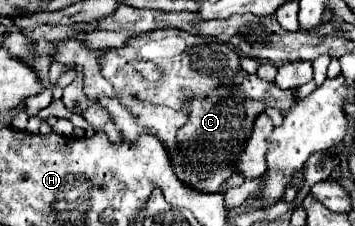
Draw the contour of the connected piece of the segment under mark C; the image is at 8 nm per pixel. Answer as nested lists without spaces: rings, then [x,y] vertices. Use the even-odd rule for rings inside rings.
[[[154,32],[152,36],[140,36],[136,40],[130,40],[126,48],[118,48],[118,50],[110,48],[106,52],[106,56],[100,60],[100,68],[102,68],[102,76],[112,82],[112,86],[118,94],[130,92],[138,100],[146,100],[152,104],[162,104],[162,106],[170,106],[170,108],[180,110],[184,106],[184,92],[182,90],[190,88],[192,92],[196,92],[196,100],[192,100],[192,104],[190,104],[188,124],[184,128],[180,128],[180,132],[178,132],[180,148],[170,154],[170,162],[172,162],[176,176],[186,186],[196,188],[200,192],[218,192],[220,186],[228,178],[234,176],[232,166],[236,164],[236,160],[244,148],[246,136],[252,130],[256,114],[260,114],[268,106],[288,110],[296,104],[296,92],[294,90],[282,90],[274,82],[266,82],[266,80],[260,80],[256,74],[244,72],[240,66],[238,54],[228,44],[204,42],[202,36],[192,36],[188,32]],[[132,60],[148,60],[148,62],[158,64],[162,68],[162,80],[160,82],[144,80],[132,68],[132,64],[130,64]]]

